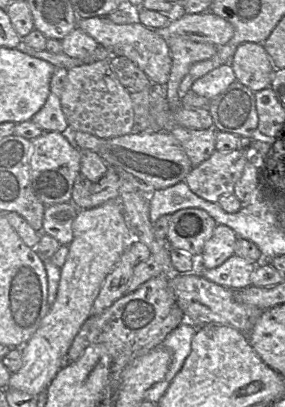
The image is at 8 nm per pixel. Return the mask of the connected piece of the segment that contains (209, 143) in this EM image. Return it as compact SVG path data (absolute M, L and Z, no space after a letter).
M177 125L169 133L178 140L193 168L207 160L216 150L214 127L197 130Z

